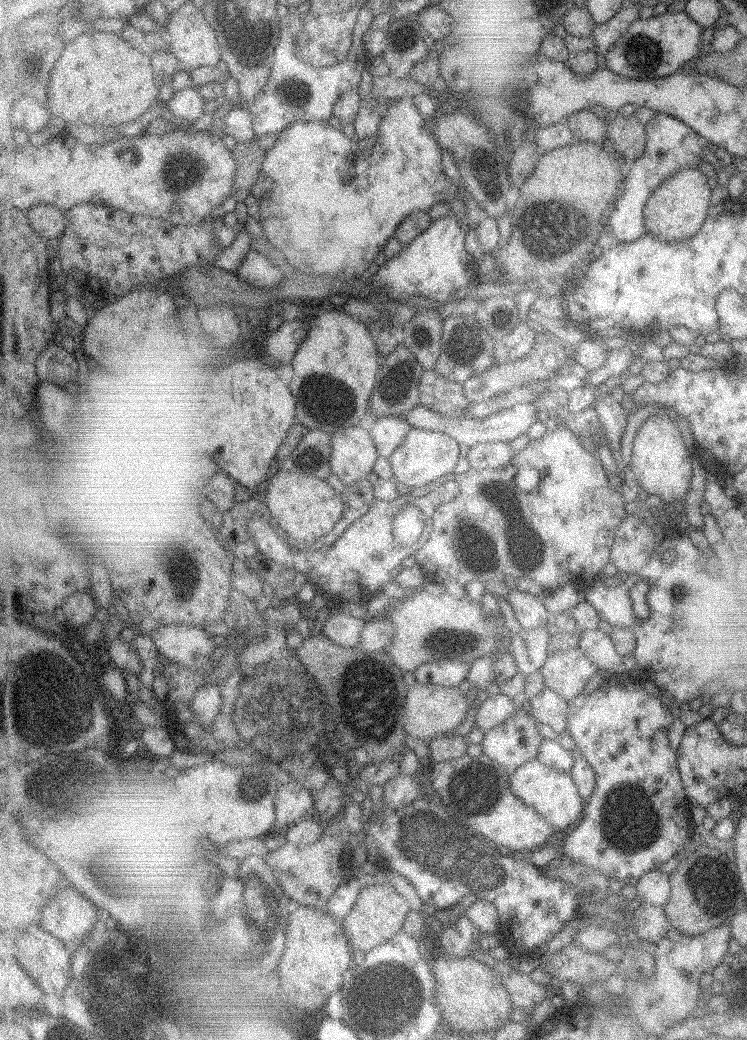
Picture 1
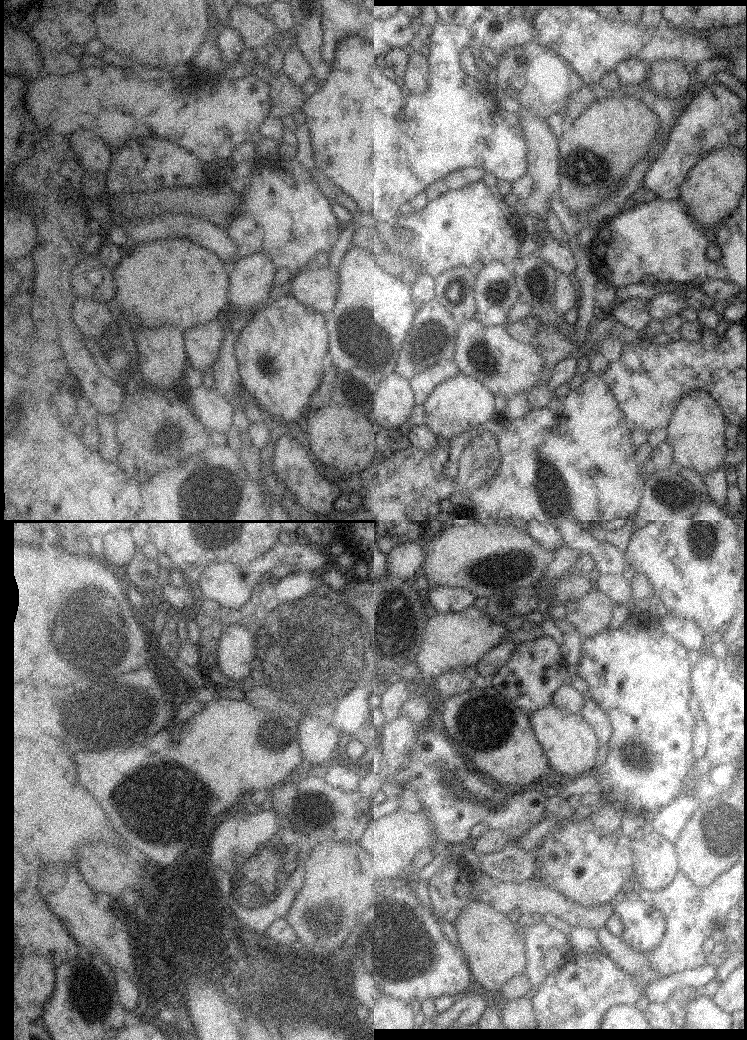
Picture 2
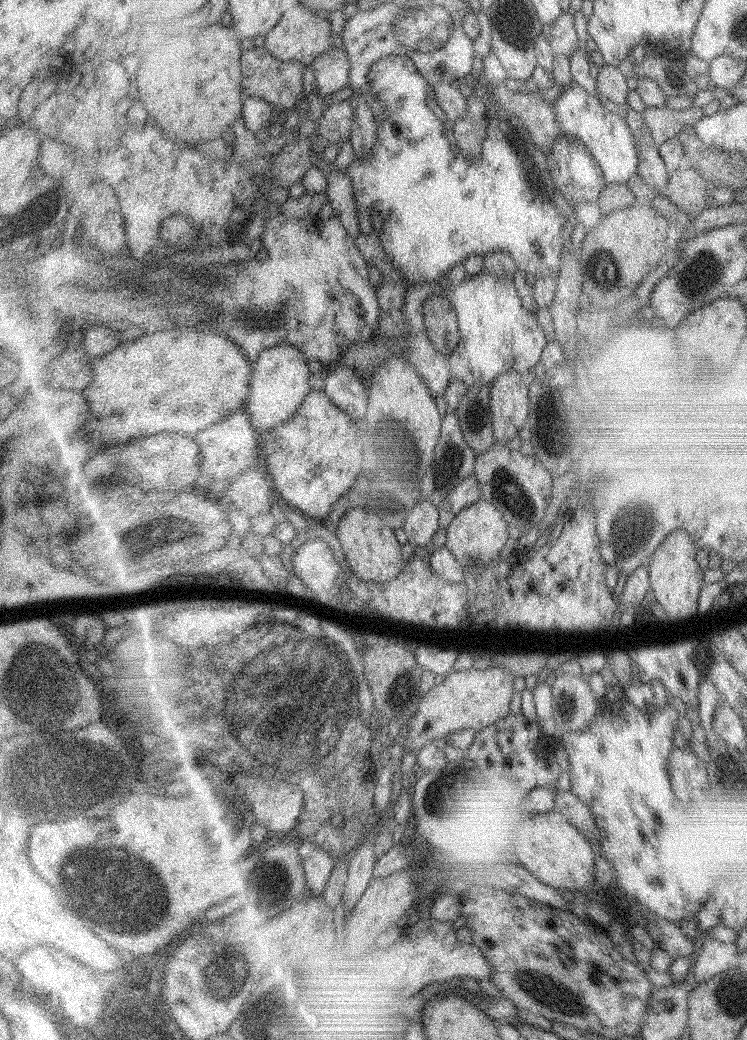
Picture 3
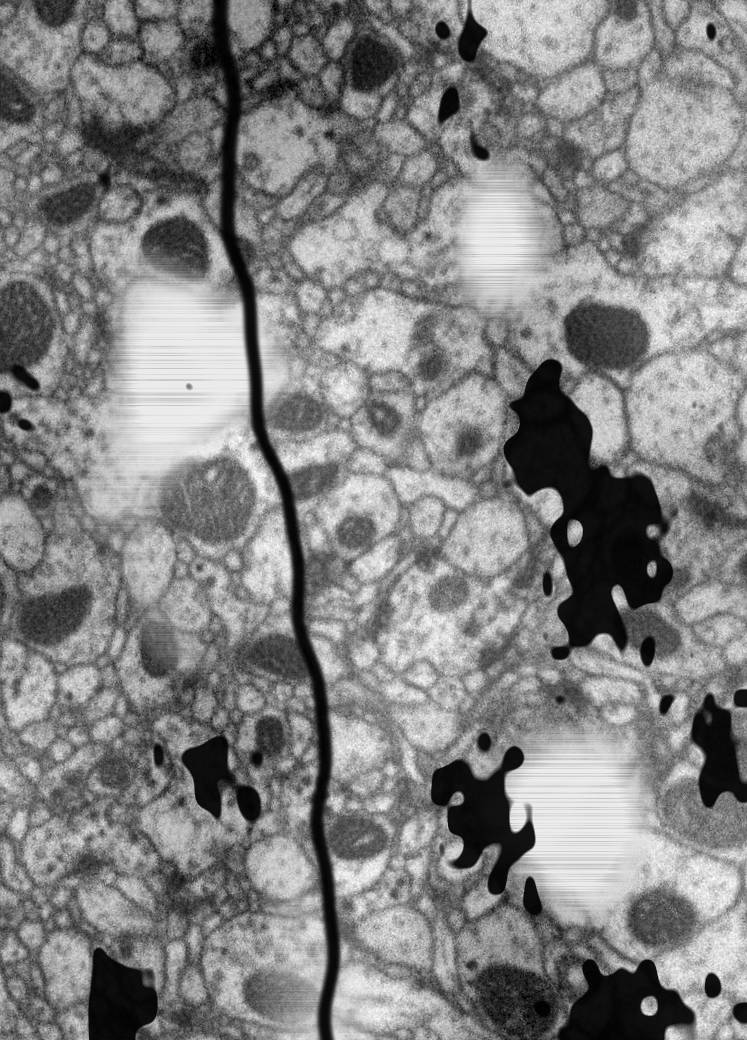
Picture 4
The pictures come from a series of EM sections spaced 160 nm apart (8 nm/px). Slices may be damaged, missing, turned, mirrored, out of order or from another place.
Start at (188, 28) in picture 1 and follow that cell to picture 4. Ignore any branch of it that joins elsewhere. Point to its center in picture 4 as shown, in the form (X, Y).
(577, 91)

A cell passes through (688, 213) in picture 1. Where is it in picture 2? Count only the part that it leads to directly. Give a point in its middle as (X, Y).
(714, 190)

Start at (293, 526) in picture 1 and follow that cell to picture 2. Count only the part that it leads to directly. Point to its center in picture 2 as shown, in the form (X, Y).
(341, 439)

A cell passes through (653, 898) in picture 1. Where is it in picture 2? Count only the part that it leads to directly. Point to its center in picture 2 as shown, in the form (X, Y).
(670, 821)

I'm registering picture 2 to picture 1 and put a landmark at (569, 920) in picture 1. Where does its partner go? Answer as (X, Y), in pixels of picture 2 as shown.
(577, 855)

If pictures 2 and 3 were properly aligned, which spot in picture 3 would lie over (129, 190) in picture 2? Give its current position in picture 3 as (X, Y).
(143, 267)

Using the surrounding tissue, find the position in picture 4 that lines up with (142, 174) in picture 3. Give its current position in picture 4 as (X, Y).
(726, 206)

